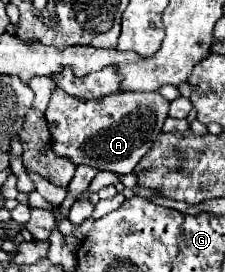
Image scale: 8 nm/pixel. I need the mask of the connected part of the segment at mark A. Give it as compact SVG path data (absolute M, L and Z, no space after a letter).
M55 89L45 111L49 123L53 151L57 157L67 157L75 167L89 165L97 171L127 175L139 159L151 149L155 137L167 119L169 101L159 93L127 93L117 91L103 99L77 99L61 89Z

